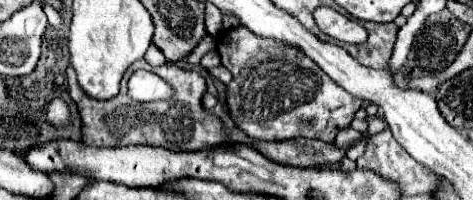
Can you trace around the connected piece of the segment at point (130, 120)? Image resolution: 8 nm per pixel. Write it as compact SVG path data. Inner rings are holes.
M144 58L142 60L138 60L138 62L134 62L128 70L130 72L134 72L134 70L138 70L138 68L142 68L142 70L150 70L150 72L158 72L158 76L162 76L164 80L168 80L174 88L176 88L176 94L174 94L174 98L170 100L170 102L162 102L162 104L140 104L140 102L134 102L134 100L130 100L128 98L128 94L126 94L126 84L124 84L124 78L122 78L122 84L120 84L120 92L118 92L118 96L114 96L114 98L110 98L110 100L94 100L94 98L88 98L86 96L86 92L82 92L82 88L80 88L80 84L76 84L78 80L76 80L76 76L74 76L74 70L70 68L70 64L68 64L68 68L66 68L66 78L68 78L68 92L70 92L70 98L78 104L78 110L80 110L80 114L82 114L82 134L84 134L84 142L87 145L92 146L130 146L130 144L154 144L154 146L162 146L162 148L168 148L168 150L176 150L176 152L190 152L190 150L204 150L204 148L214 148L214 146L220 146L222 142L226 142L226 138L228 138L228 134L226 134L226 128L224 128L224 124L222 124L222 120L216 116L216 114L212 114L212 112L208 112L204 106L202 106L202 96L206 94L206 80L198 74L198 72L194 72L194 70L184 70L184 68L180 68L178 64L174 64L174 62L166 62L166 64L162 64L162 66L158 66L158 68L154 68L154 66L150 66Z

